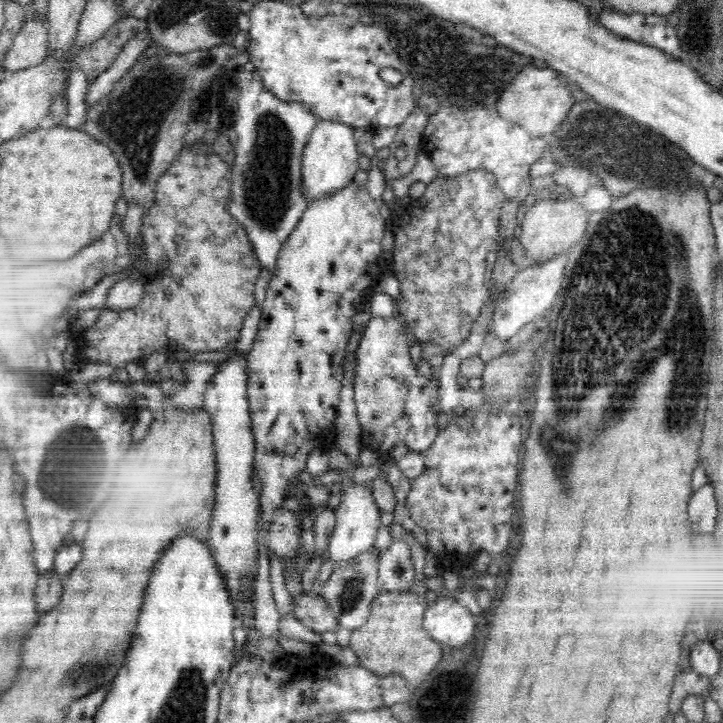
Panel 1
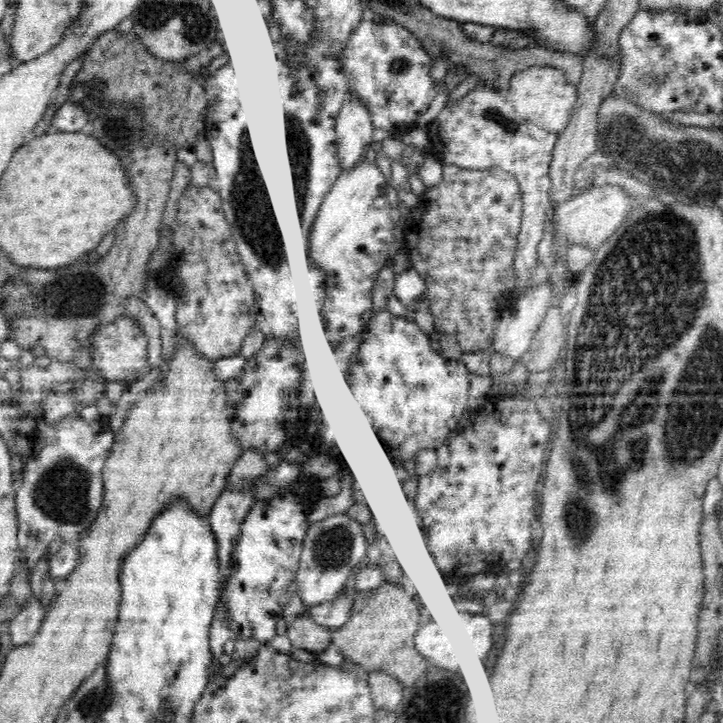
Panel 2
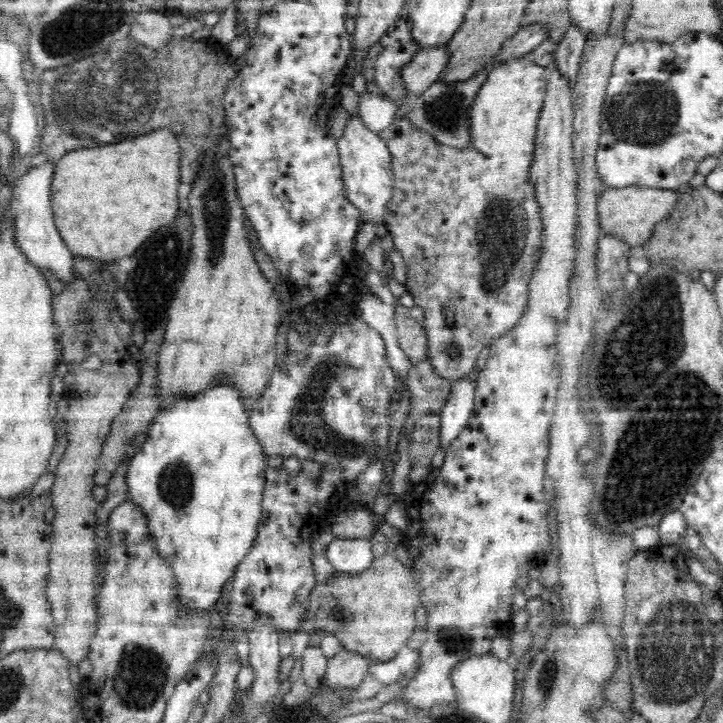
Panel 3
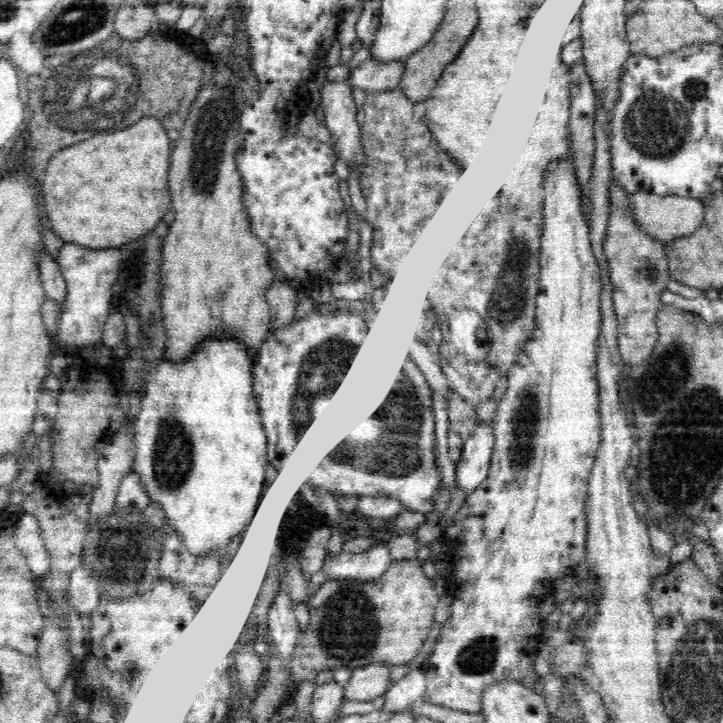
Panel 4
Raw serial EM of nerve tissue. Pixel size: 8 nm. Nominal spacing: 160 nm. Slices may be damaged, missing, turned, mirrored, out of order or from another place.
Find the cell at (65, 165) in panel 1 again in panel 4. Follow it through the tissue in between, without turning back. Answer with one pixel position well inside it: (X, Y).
(103, 193)

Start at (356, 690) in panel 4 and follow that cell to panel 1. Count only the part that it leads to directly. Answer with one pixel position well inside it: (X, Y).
(312, 610)

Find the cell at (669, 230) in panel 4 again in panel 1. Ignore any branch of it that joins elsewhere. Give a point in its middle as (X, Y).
(551, 227)

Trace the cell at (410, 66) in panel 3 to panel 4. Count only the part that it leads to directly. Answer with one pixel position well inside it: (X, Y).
(370, 76)

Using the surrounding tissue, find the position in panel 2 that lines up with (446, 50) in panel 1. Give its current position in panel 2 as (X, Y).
(458, 46)

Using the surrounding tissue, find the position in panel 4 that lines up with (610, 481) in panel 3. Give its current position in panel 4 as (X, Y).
(634, 494)

